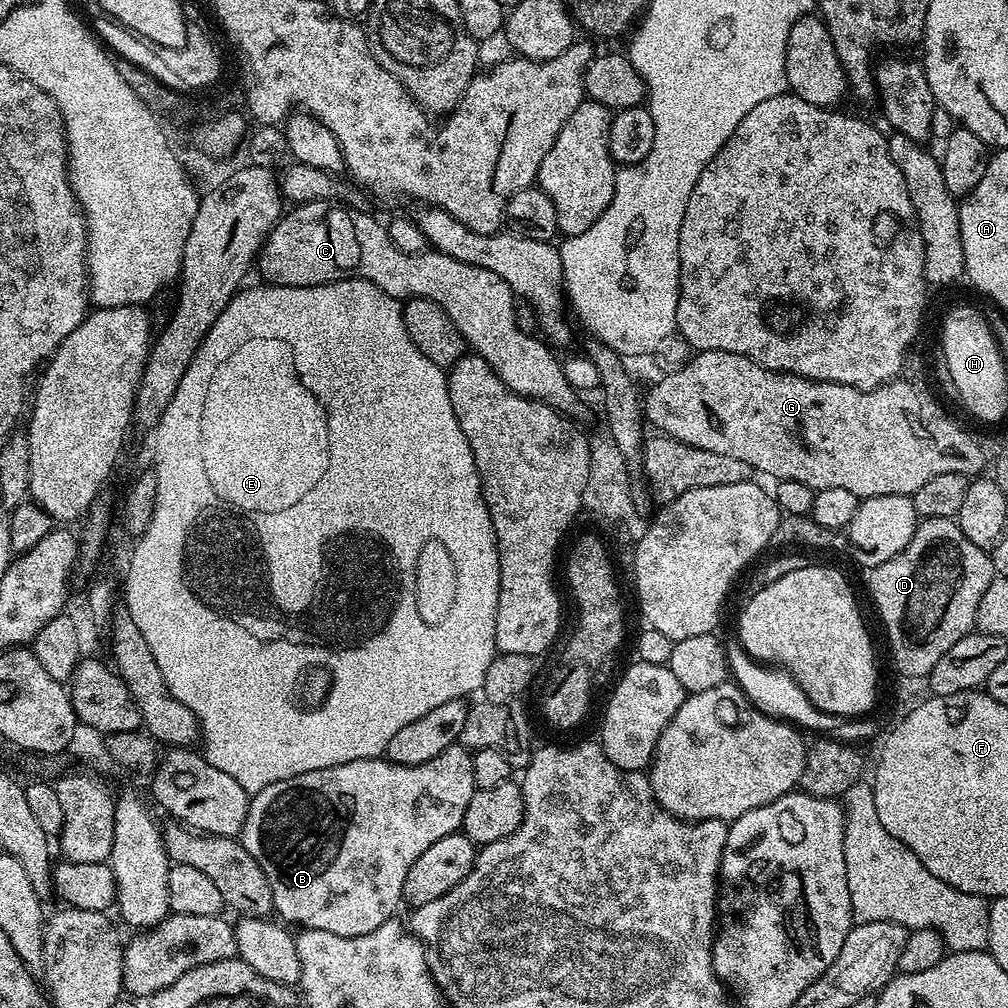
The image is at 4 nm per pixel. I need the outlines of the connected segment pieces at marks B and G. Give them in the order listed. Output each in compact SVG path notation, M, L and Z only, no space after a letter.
M459 742L442 750L442 754L438 754L438 758L430 758L430 762L418 766L402 766L390 762L386 758L355 760L346 762L342 766L330 766L326 770L310 770L306 774L298 774L294 778L279 780L266 786L266 790L255 793L248 801L246 822L238 839L241 844L246 846L246 850L250 850L250 854L256 859L258 866L262 866L262 870L270 882L275 915L281 921L287 922L289 925L300 924L296 926L301 929L313 928L314 930L326 930L330 934L361 936L370 934L370 930L378 930L378 926L382 926L382 922L393 919L397 915L396 907L401 907L406 886L406 873L410 870L410 866L414 866L414 862L418 862L418 857L427 848L434 846L434 842L438 842L438 838L446 838L446 834L461 831L466 806L470 806L470 798L476 793L476 790L472 752Z
M706 350L696 352L693 357L689 364L666 373L649 392L646 392L642 400L645 421L651 427L653 424L656 427L653 429L657 433L672 436L678 442L686 442L702 450L714 450L718 454L727 454L729 458L738 458L741 462L749 464L757 473L765 472L766 475L773 476L773 481L806 482L806 486L810 486L813 490L839 486L842 490L850 490L850 494L861 498L886 494L911 496L919 488L926 486L930 478L938 478L938 474L962 474L972 478L985 471L983 446L966 429L959 428L930 397L923 396L914 385L907 384L904 378L894 379L880 388L872 388L864 392L854 386L835 384L825 380L807 380L805 376L795 376L789 372L775 372L769 368L763 368L759 360L751 360L742 354L732 354L730 350Z

